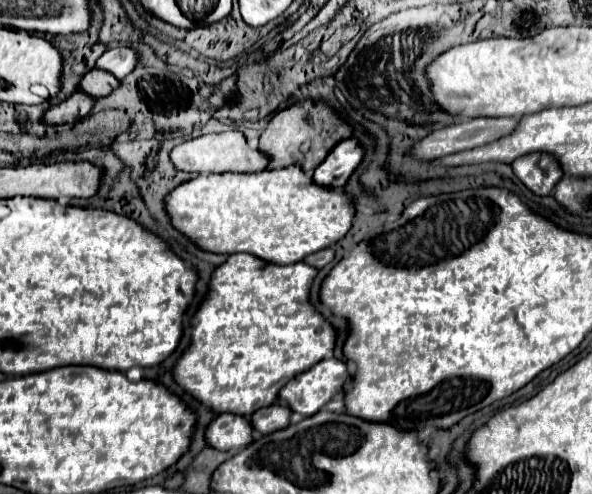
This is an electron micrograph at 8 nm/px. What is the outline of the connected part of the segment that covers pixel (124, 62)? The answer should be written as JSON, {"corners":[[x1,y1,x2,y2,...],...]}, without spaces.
{"corners":[[117,47,117,49,107,49,95,61,95,69,109,71,117,79,123,79,125,75,129,75,135,69,135,61,137,61,137,53,133,49,129,49,129,47]]}

